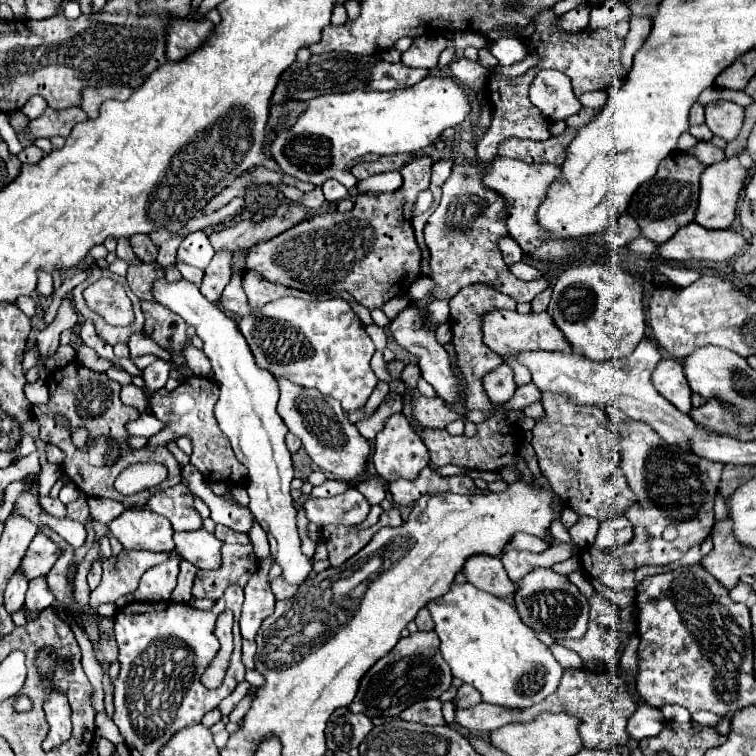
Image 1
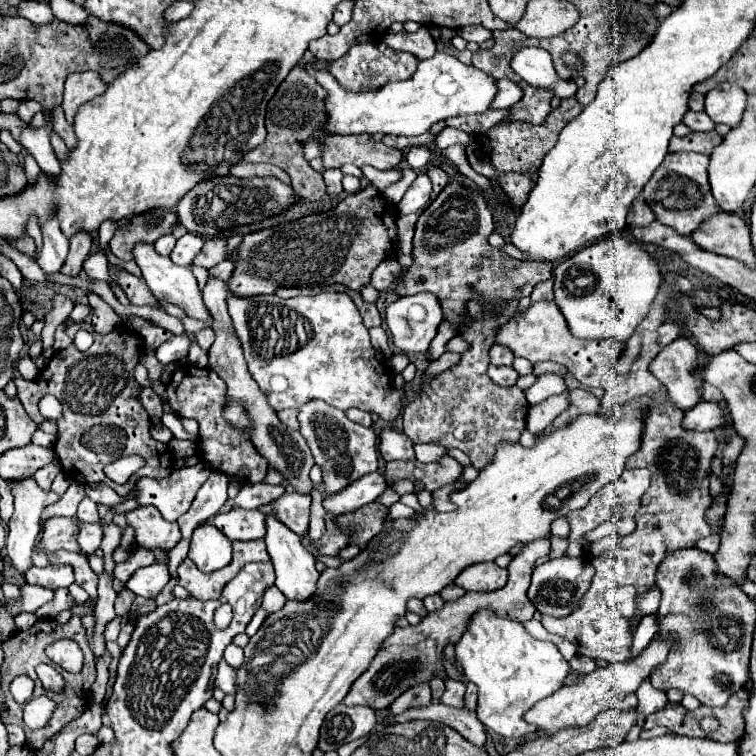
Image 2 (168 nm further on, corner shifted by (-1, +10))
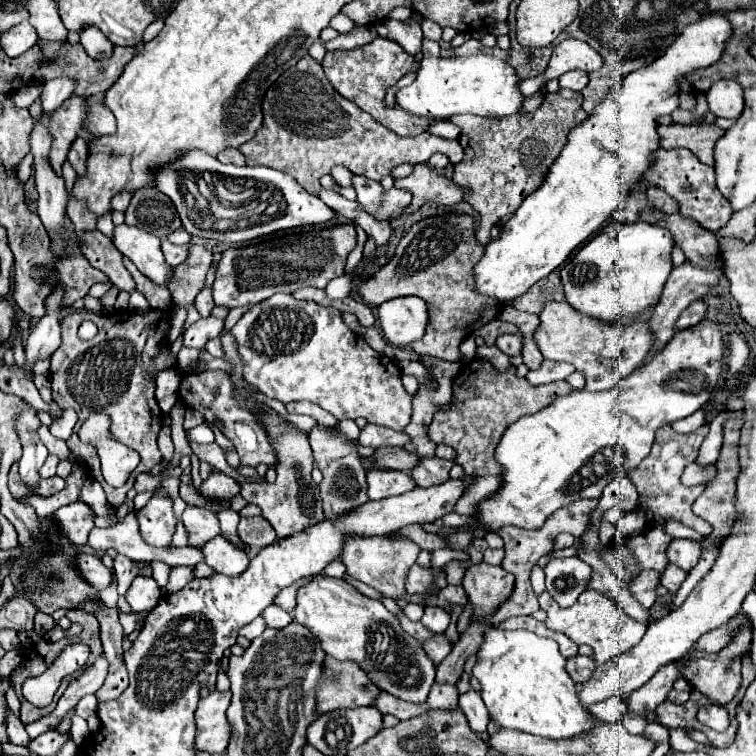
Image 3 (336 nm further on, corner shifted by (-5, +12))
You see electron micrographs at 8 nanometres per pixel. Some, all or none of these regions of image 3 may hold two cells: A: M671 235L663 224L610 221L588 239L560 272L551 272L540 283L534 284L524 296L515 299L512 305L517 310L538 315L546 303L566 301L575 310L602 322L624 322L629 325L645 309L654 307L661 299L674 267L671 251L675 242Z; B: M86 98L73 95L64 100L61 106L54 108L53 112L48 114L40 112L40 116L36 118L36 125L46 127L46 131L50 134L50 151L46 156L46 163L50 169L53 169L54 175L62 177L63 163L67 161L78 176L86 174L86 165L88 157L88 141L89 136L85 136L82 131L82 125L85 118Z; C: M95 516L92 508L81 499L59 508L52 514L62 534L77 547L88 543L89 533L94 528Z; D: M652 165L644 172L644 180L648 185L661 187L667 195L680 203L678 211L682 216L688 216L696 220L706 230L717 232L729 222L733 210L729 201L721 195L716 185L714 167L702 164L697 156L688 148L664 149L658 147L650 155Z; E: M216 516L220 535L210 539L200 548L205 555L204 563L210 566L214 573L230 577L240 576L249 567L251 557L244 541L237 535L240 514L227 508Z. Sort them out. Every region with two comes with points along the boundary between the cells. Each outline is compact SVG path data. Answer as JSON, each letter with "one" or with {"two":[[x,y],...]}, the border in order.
{"A":{"two":[[560,272],[559,277],[566,300]]},"B":{"two":[[82,134],[71,143],[66,160]]},"C":"one","D":"one","E":{"two":[[220,535],[238,549],[246,551]]}}

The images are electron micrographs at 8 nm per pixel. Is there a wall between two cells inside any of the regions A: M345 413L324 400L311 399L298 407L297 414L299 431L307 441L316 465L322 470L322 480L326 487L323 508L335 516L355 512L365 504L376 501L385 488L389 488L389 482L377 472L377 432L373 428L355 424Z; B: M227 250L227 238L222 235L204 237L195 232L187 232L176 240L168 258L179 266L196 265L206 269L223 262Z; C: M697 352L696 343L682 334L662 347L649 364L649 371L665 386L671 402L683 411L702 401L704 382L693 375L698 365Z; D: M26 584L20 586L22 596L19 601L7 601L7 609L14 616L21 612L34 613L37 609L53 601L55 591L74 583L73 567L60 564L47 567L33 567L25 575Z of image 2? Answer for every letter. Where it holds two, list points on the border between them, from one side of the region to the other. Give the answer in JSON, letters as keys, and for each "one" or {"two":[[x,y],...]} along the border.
{"A":{"two":[[376,471],[365,473],[338,491],[324,495]]},"B":{"two":[[207,238],[200,252],[192,260],[192,264]]},"C":"one","D":{"two":[[26,584],[42,585],[54,591]]}}

